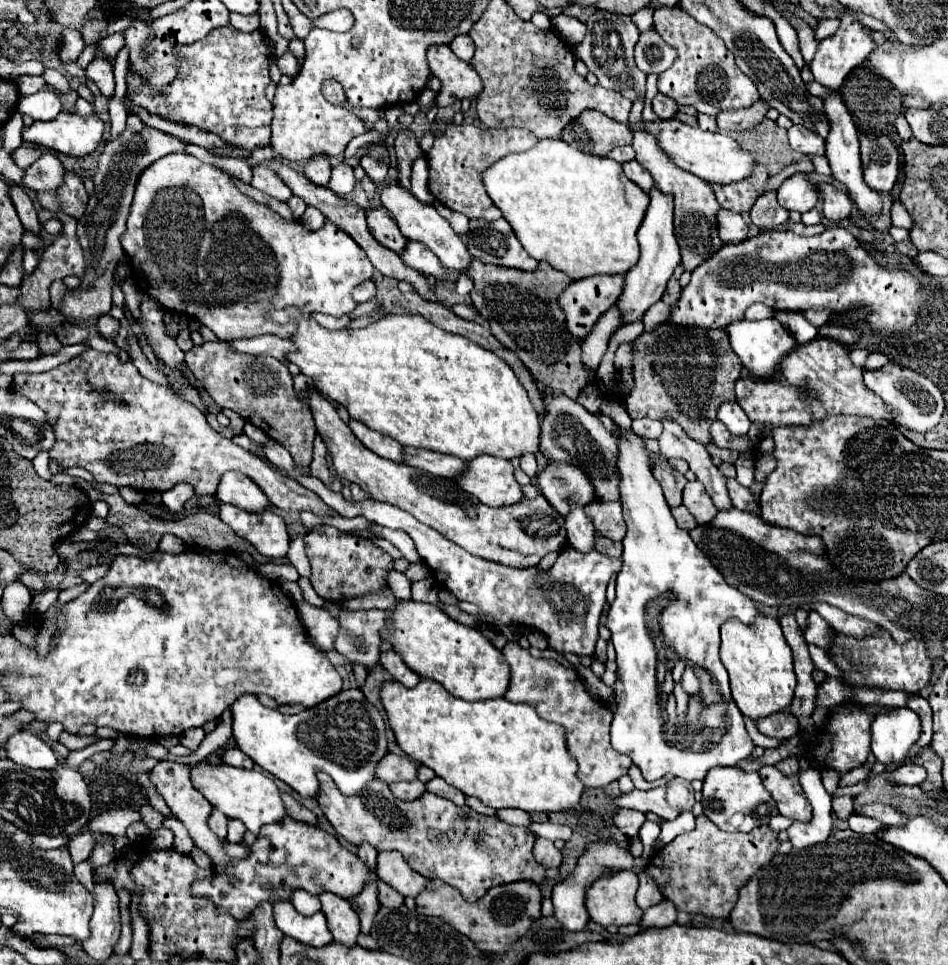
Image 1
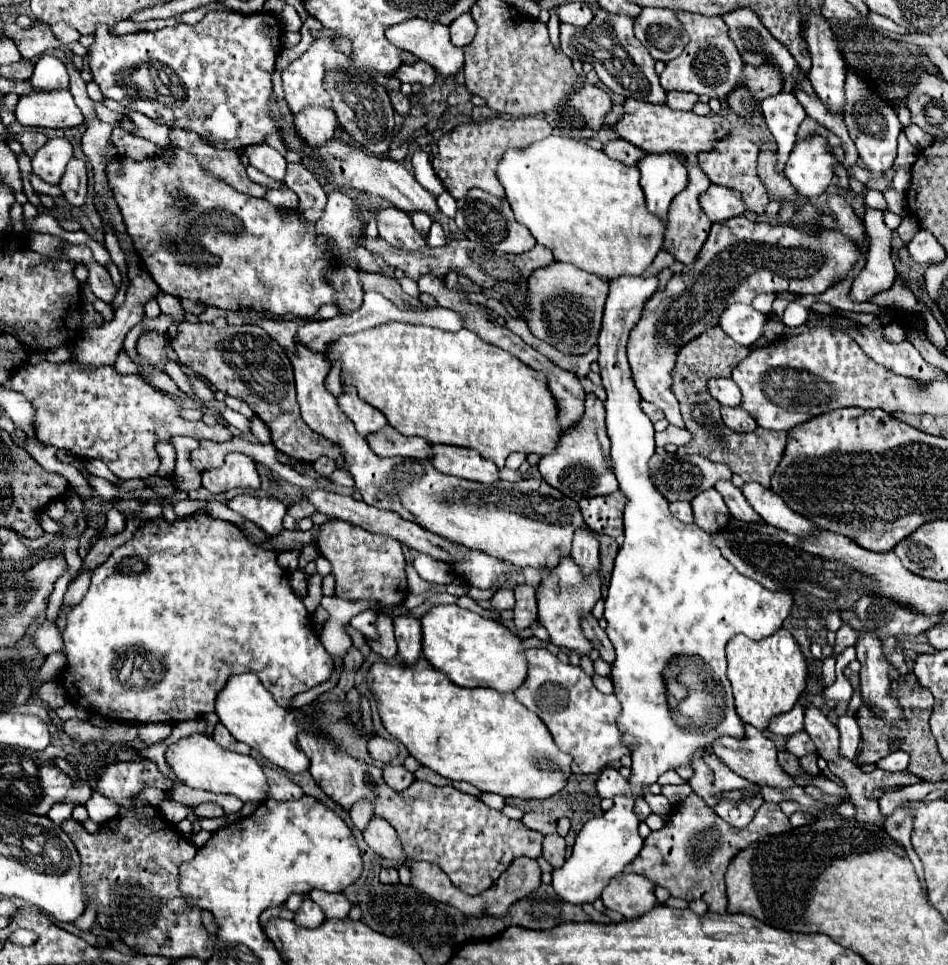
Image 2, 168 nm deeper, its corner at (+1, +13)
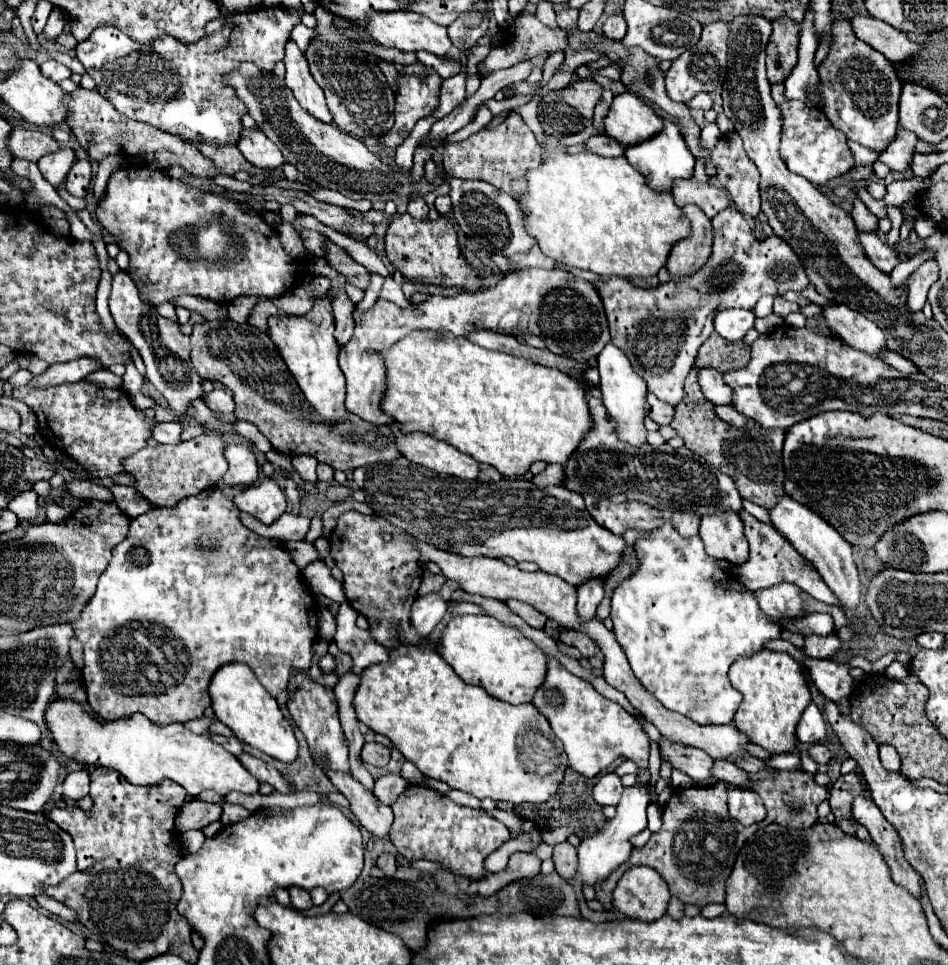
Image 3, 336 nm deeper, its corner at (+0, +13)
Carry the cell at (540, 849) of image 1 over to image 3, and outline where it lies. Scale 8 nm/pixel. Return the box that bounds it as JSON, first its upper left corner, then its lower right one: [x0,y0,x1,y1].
[553,841,577,879]

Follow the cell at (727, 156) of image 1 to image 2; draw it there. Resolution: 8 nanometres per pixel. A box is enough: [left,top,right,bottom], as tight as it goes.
[612,99,718,153]

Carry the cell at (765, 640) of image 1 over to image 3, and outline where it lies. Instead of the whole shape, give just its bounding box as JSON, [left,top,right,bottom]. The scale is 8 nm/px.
[729,649,811,753]

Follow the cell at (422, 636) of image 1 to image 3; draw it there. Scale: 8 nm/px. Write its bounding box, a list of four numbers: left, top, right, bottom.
[437,615,545,705]

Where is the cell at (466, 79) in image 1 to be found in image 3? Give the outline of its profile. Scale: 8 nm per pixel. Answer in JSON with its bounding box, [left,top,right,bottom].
[365,11,451,57]

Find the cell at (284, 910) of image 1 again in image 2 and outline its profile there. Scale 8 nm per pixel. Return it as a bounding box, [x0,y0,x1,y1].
[294,897,326,927]

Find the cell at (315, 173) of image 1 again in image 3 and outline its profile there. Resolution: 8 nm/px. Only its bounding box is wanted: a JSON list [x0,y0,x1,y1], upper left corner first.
[283,41,333,123]

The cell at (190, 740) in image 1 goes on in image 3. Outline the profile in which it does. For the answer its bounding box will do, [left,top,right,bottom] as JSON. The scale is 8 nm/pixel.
[45,699,259,797]

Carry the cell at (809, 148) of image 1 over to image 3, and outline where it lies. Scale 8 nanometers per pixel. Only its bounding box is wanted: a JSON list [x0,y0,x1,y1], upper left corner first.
[849,141,879,167]

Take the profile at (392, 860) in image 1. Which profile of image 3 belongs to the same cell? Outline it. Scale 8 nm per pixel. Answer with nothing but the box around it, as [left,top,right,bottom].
[327,773,393,839]

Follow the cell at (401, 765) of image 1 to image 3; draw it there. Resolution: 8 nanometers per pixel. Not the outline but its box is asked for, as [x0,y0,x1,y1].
[361,743,391,767]

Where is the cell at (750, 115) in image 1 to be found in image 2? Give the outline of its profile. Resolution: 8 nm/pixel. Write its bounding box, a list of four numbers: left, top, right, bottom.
[744,61,784,101]

